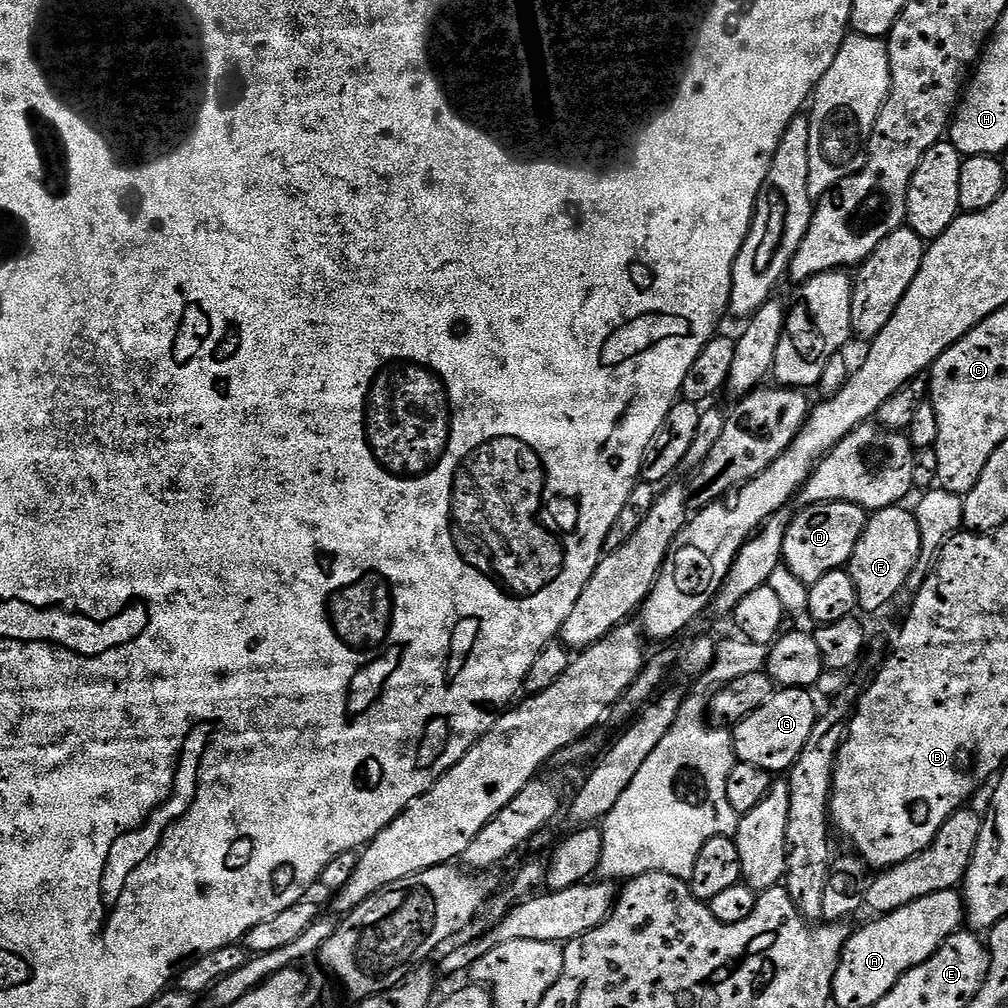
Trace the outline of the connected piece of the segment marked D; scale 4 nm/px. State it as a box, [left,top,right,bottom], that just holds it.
[783,502,869,586]

